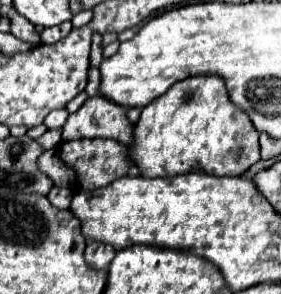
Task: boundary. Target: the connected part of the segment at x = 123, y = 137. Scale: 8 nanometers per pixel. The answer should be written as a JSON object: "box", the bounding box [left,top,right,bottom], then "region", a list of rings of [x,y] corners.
{"box":[63,95,131,143],"region":[[[95,95],[83,103],[83,107],[69,115],[63,125],[63,141],[105,137],[119,143],[131,143],[131,123],[125,117],[125,107],[115,107],[103,95]]]}

